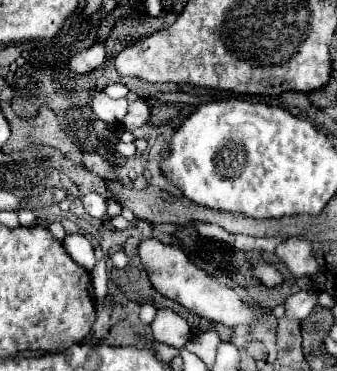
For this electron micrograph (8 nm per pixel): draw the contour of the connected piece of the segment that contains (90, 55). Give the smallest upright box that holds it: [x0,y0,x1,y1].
[69,44,105,74]

